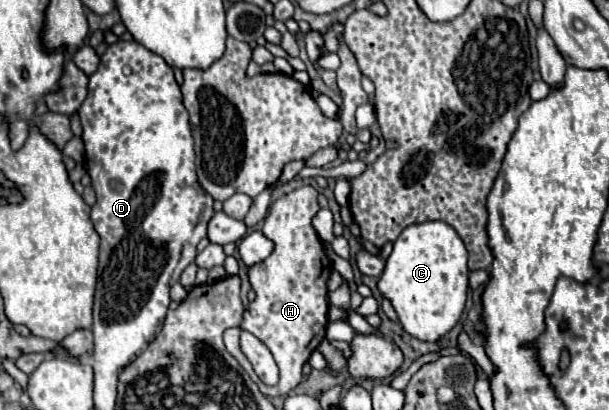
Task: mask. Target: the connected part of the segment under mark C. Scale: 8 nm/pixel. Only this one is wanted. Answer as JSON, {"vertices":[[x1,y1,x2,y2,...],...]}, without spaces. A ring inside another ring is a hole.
{"vertices":[[427,221,407,227,397,237,377,287,391,301,401,327,411,337,437,341,455,327,463,313,469,287,467,279,467,249,455,229,443,221]]}

